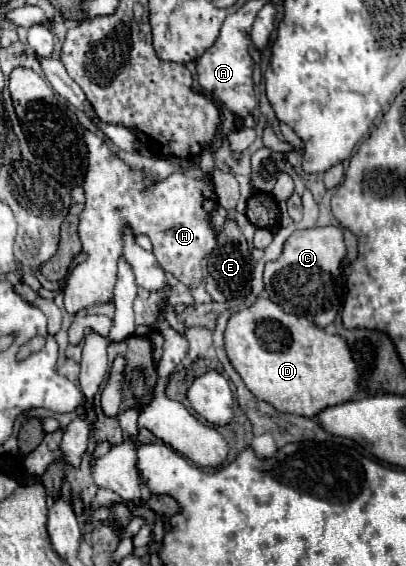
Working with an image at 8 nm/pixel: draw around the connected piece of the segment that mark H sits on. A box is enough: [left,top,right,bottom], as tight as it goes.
[65,130,217,314]

